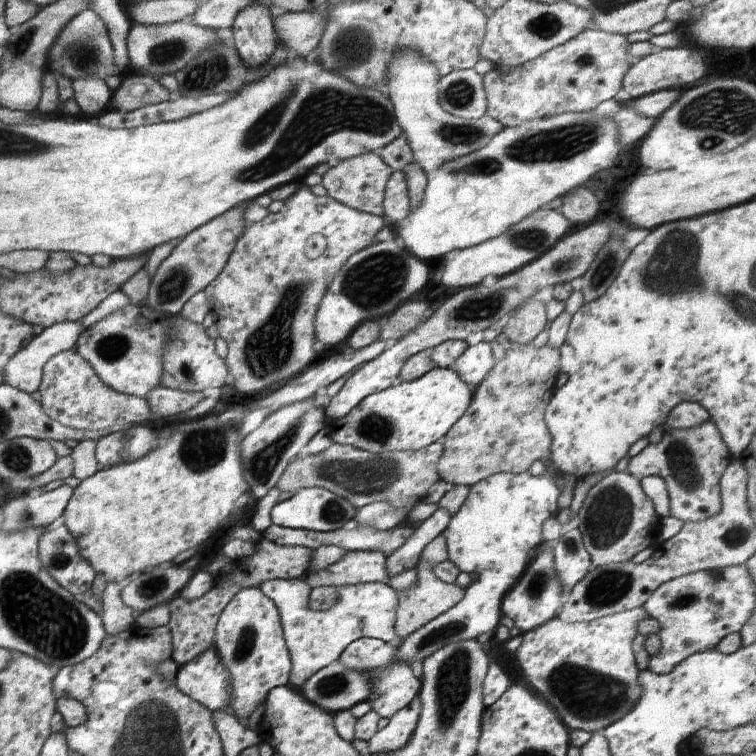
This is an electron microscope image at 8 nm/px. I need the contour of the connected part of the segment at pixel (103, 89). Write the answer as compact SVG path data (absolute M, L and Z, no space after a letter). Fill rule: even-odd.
M82 78L73 80L74 100L81 108L81 113L85 117L94 119L96 114L100 114L106 104L111 99L111 91L104 80L100 78Z

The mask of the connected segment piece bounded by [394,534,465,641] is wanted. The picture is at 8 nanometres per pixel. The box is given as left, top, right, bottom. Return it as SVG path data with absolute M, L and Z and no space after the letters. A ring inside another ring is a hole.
M442 534L433 538L421 552L421 556L416 564L417 582L410 589L398 590L398 606L396 612L396 622L394 630L396 630L397 641L408 638L411 632L416 632L422 628L427 622L434 620L455 604L458 604L465 594L465 589L456 585L456 583L442 582L436 574L434 574L434 566L441 562L448 561L447 544Z

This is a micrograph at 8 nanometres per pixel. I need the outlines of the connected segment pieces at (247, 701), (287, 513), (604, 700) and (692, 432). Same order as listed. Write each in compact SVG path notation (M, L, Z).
M242 588L234 594L234 598L220 614L213 644L198 658L178 666L178 672L174 676L176 688L188 698L200 702L210 712L230 710L244 721L266 700L273 688L289 684L291 658L284 642L280 615L276 605L259 588Z
M306 487L275 504L270 510L270 520L274 525L291 529L332 532L344 526L350 519L354 519L356 512L358 509L354 508L351 502L336 496L333 492L318 487Z
M643 606L622 611L592 622L562 622L552 617L548 622L523 633L521 645L516 649L516 664L522 670L529 686L546 702L556 709L557 715L569 730L598 732L628 714L642 696L642 686L638 682L638 671L632 641L638 636L642 620L648 618Z
M711 420L693 429L666 429L658 444L648 445L629 460L625 471L632 474L642 482L644 477L660 476L667 484L669 494L671 516L681 521L703 521L716 516L722 510L721 492L719 482L724 470L731 461L728 447Z

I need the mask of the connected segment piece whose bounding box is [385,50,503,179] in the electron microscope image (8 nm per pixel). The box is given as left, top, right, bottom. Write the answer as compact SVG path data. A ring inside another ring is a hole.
M414 50L396 52L386 70L385 91L393 102L395 115L408 144L412 149L415 164L422 168L426 178L432 178L435 170L444 162L462 158L480 147L486 146L502 124L487 114L477 119L462 119L448 114L438 102L438 80L441 76L430 60L424 60Z

